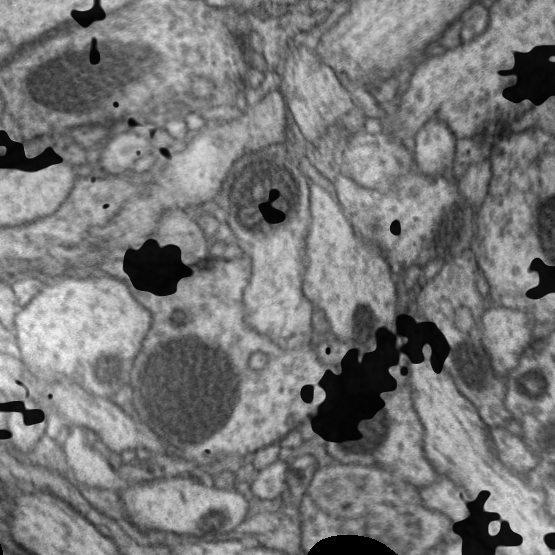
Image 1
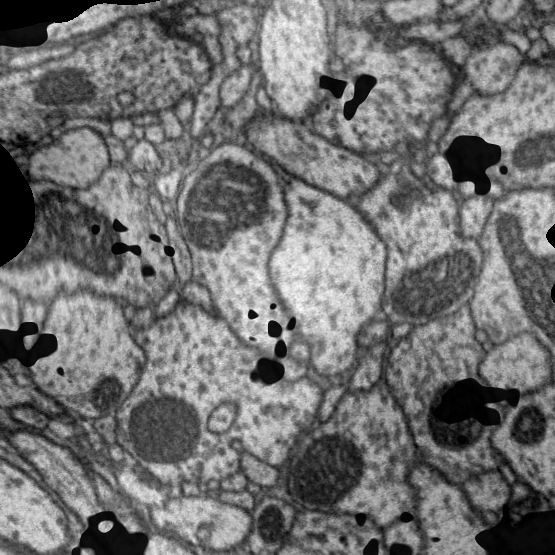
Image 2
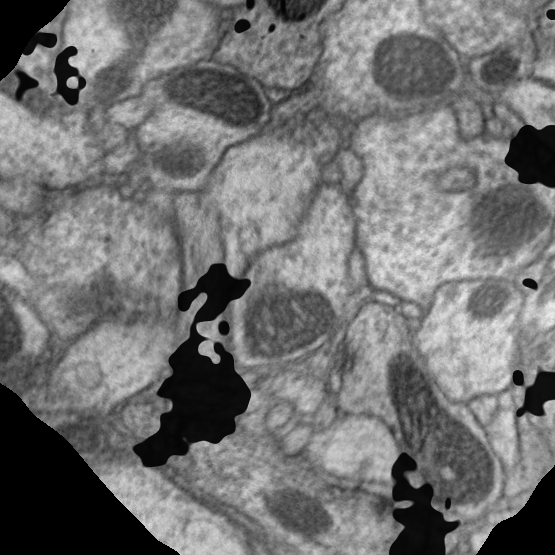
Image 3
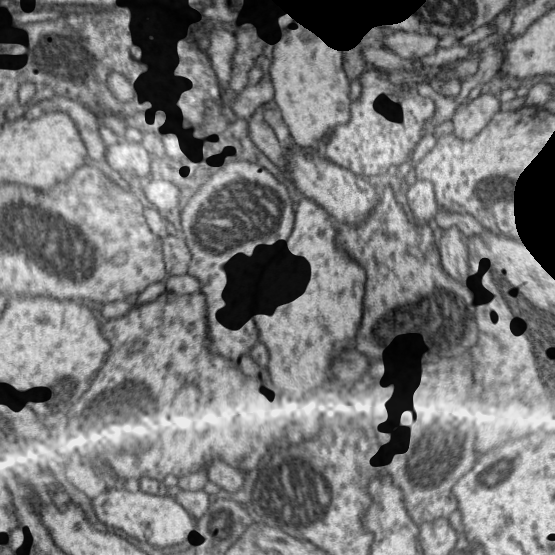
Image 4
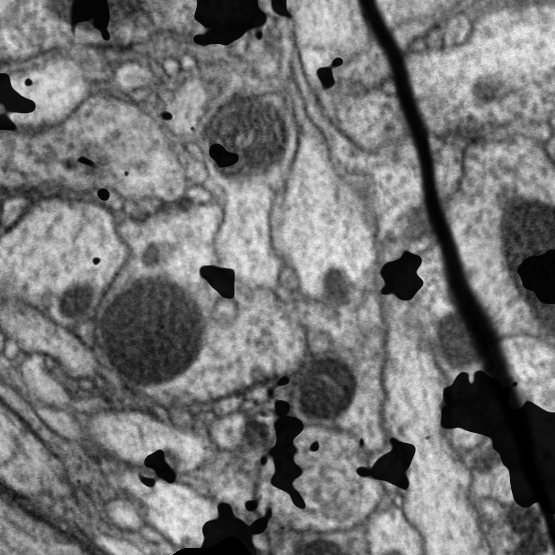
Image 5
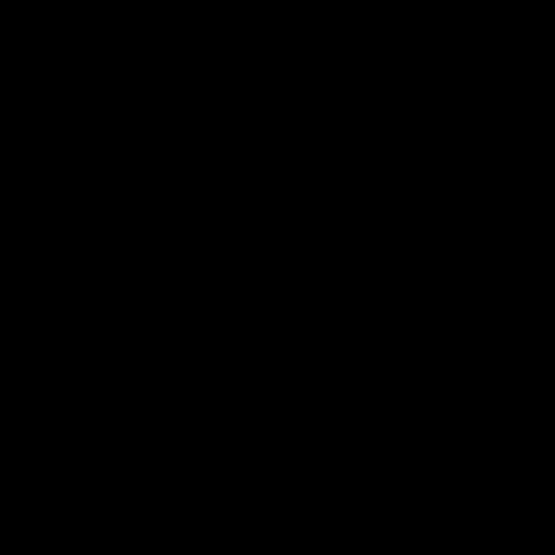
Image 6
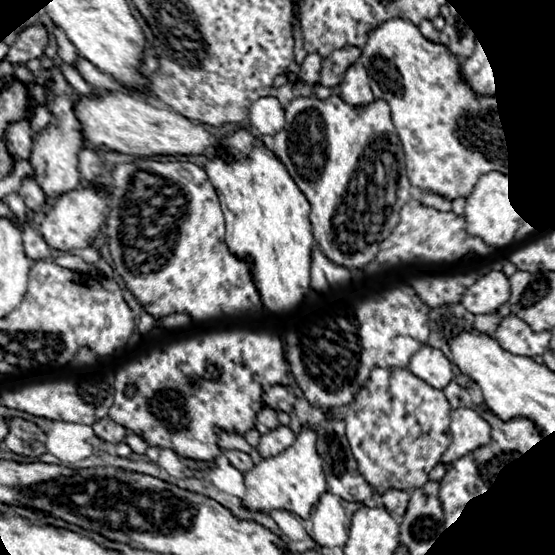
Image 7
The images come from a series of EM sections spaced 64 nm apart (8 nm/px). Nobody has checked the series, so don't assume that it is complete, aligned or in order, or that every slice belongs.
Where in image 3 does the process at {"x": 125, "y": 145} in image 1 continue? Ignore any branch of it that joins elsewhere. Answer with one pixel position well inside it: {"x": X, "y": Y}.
{"x": 309, "y": 394}

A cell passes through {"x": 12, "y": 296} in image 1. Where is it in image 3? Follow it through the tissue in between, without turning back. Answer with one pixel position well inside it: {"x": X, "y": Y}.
{"x": 501, "y": 435}

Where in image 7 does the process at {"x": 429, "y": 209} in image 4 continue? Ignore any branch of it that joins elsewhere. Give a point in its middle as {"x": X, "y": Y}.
{"x": 311, "y": 69}

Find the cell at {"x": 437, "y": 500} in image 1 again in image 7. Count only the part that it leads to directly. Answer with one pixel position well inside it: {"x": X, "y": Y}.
{"x": 430, "y": 363}

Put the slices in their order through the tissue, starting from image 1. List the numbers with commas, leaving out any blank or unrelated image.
1, 5, 4, 2, 3, 7

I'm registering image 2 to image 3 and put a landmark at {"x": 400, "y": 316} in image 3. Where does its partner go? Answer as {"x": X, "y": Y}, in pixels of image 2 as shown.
{"x": 145, "y": 303}

